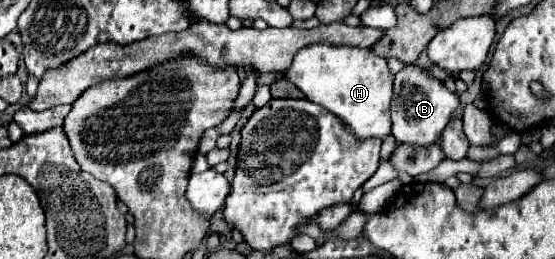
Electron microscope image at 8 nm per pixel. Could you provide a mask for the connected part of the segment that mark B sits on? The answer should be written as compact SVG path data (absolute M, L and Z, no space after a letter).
M403 65L393 81L393 99L391 99L391 121L393 137L401 143L429 145L439 141L441 131L451 119L451 113L459 107L459 97L451 93L441 79L429 75L427 69L419 65Z

